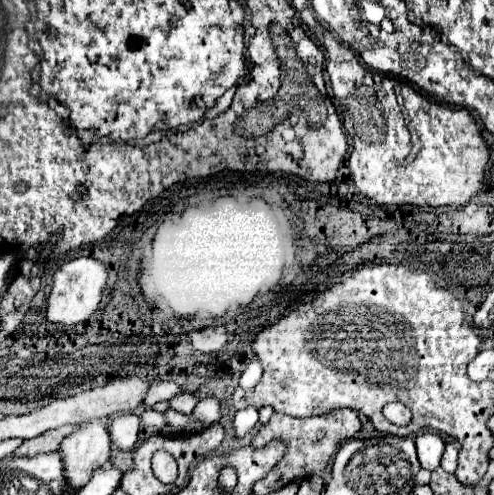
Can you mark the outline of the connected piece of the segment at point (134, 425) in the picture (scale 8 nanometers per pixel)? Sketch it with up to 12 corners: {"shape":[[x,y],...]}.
{"shape":[[121,414],[111,422],[111,440],[119,450],[133,450],[140,419]]}

